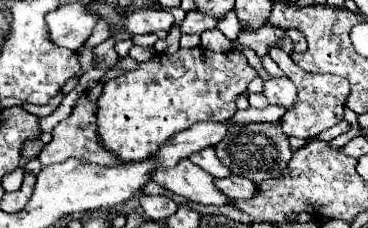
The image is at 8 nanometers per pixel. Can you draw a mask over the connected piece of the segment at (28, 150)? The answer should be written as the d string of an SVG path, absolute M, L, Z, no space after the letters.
M28 140L23 143L21 157L35 159L43 148L44 144L39 140Z

